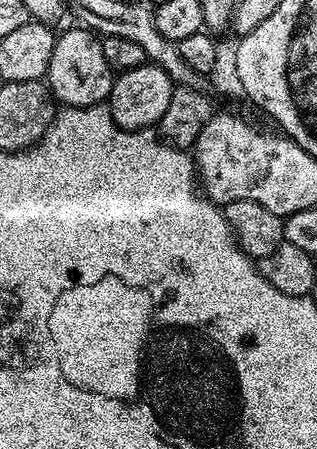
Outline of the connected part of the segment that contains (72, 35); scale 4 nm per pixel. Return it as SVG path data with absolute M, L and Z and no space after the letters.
M75 26L57 34L54 53L50 53L46 82L57 104L64 107L98 107L112 91L114 72L106 61L106 53L102 53L101 40L91 30Z

